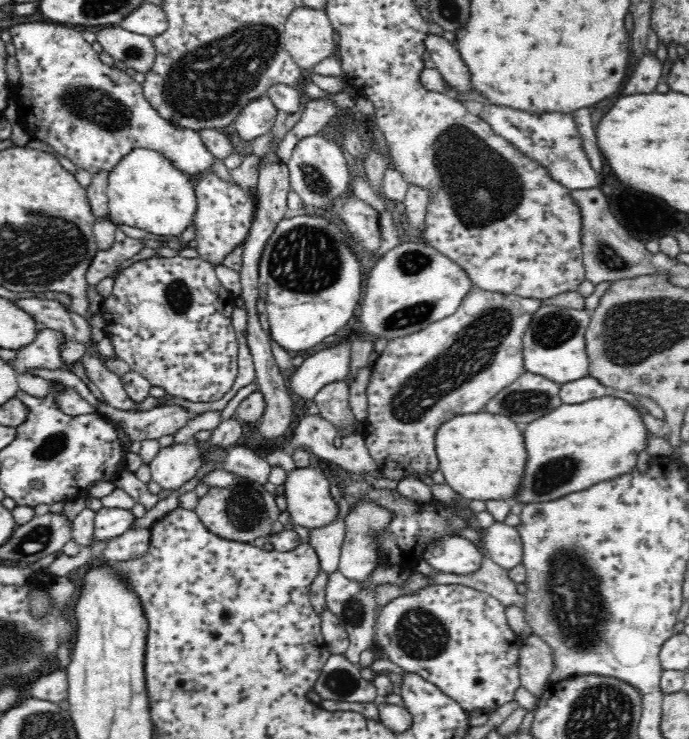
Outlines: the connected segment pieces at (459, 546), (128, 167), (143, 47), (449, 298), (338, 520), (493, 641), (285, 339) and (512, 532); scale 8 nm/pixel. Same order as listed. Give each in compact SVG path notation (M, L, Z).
M463 537L437 541L423 554L423 560L438 573L458 577L470 577L482 567L479 549Z
M134 149L126 154L109 172L107 194L107 216L112 222L136 226L152 234L181 235L194 223L198 210L192 177L156 150Z
M120 25L95 30L103 52L122 62L131 75L148 75L156 63L157 50L152 38L125 30Z
M417 239L414 242L405 240L389 250L370 271L366 296L363 298L362 311L358 317L359 324L355 333L366 333L366 335L372 335L374 339L378 336L386 336L391 339L392 337L420 332L433 322L458 311L472 288L474 288L474 283L468 277L468 272L466 269L462 269L462 266L454 262L452 258L430 246L428 242L419 243Z
M341 506L330 524L312 529L310 545L317 553L321 571L328 577L334 575L338 569L341 549L346 540L348 514L346 506Z
M436 584L412 596L396 591L392 602L378 609L374 637L374 645L381 648L392 662L405 672L432 683L468 713L481 710L490 715L496 708L515 700L516 690L522 686L522 637L510 627L506 608L499 600L470 586Z
M310 214L282 220L266 242L258 290L266 301L269 337L280 348L304 352L350 322L361 302L362 272L344 242L342 226Z
M496 521L486 531L485 544L488 555L497 566L510 571L522 563L523 542L516 527Z

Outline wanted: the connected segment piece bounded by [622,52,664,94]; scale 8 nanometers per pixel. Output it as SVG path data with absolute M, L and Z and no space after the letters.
M646 52L645 58L640 61L640 66L636 68L636 72L624 84L622 94L650 94L650 92L654 92L656 86L660 82L664 82L662 69L663 67L656 56L653 57Z

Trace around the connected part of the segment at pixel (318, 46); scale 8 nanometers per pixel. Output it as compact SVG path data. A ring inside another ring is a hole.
M295 8L285 22L285 48L300 69L312 70L320 61L335 56L334 28L324 9Z

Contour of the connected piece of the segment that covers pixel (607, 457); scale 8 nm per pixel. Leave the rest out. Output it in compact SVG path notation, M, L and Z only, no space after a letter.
M606 395L582 404L564 403L522 427L528 464L515 503L550 502L632 472L638 456L648 448L651 433L640 408L622 398Z

